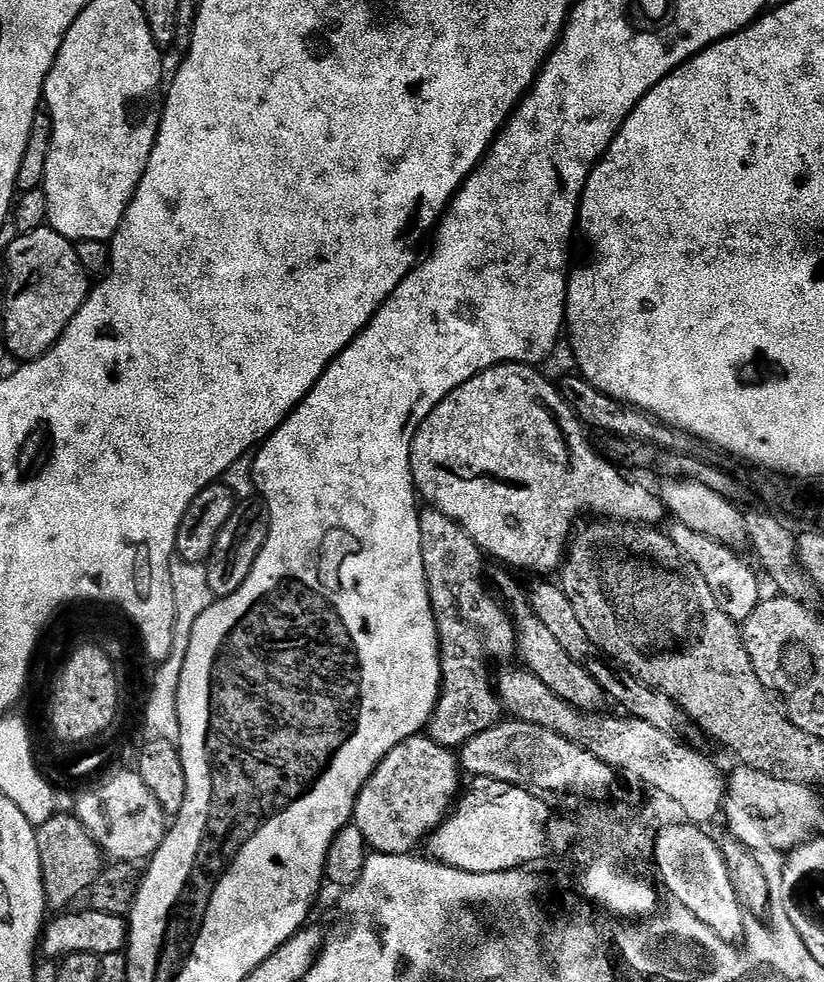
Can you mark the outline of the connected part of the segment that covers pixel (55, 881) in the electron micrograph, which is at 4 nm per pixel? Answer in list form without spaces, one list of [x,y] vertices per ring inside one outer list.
[[[59,812],[46,822],[37,825],[36,841],[42,862],[44,893],[49,907],[62,910],[69,907],[74,898],[80,897],[92,887],[104,867],[104,855],[88,835],[77,817],[68,812]]]

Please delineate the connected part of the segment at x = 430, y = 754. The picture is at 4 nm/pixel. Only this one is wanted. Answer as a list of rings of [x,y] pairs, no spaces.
[[[427,734],[412,736],[404,740],[372,772],[372,776],[364,784],[364,788],[356,799],[354,827],[362,830],[369,849],[386,854],[408,854],[413,851],[416,843],[432,835],[438,825],[452,810],[462,788],[462,769],[457,753],[450,748],[444,748],[434,742]]]

